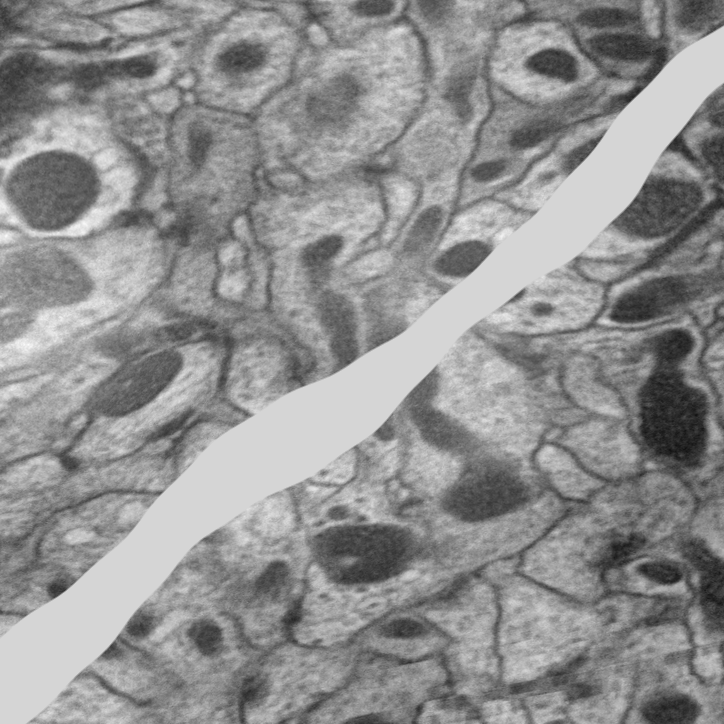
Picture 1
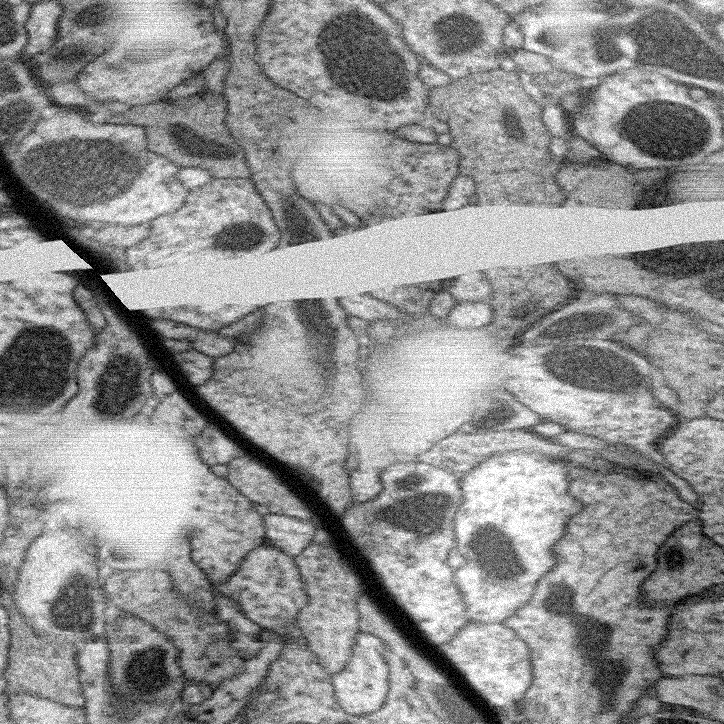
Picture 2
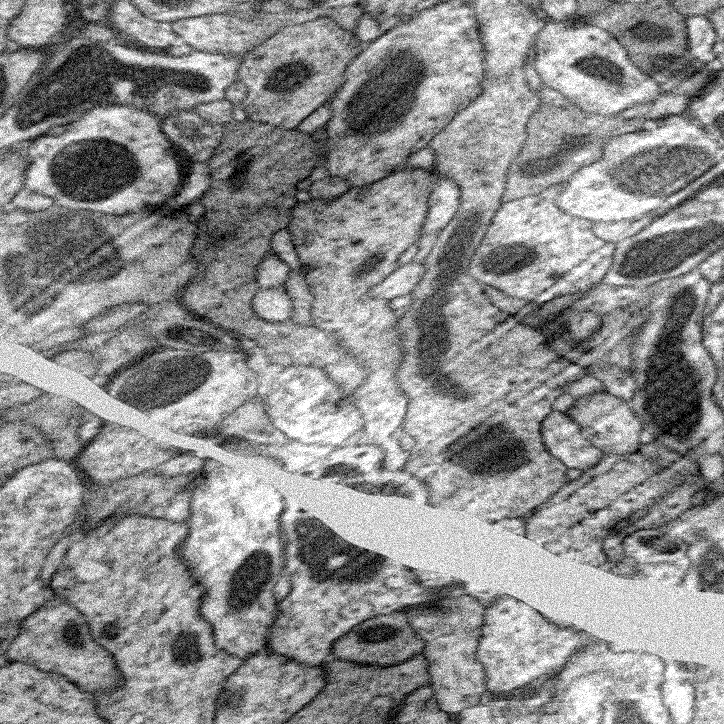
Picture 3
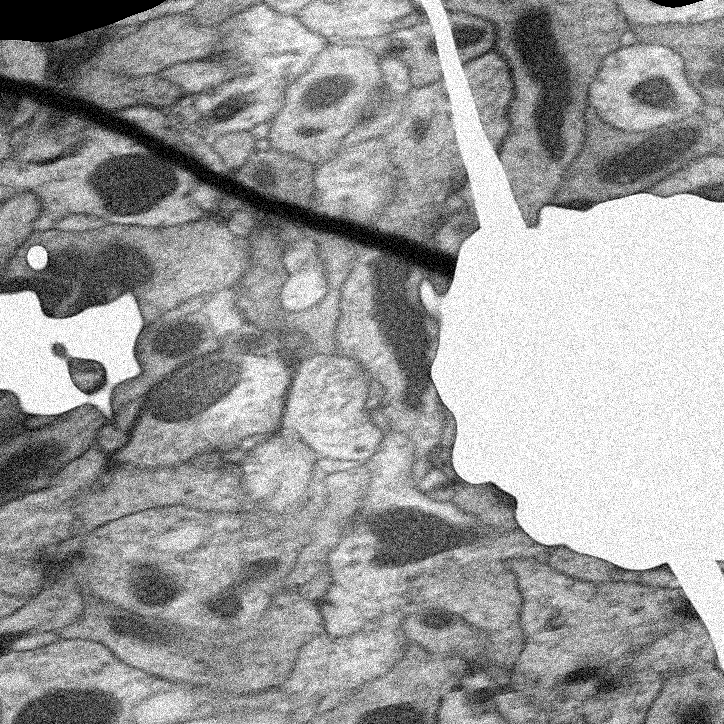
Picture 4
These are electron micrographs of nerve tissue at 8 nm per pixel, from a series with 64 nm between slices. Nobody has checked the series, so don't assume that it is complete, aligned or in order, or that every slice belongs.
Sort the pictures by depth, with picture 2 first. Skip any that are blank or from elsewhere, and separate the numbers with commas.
2, 3, 1, 4

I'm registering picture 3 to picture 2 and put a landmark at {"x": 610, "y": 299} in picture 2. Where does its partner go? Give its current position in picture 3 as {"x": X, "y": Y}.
{"x": 142, "y": 309}

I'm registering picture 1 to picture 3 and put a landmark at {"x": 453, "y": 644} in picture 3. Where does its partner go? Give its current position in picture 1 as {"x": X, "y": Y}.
{"x": 470, "y": 639}

